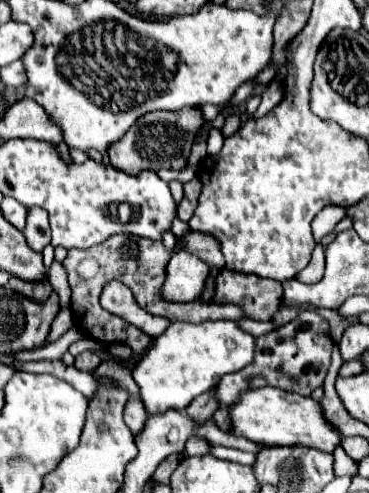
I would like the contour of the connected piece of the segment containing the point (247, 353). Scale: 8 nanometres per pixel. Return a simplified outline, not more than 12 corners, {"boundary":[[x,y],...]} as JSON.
{"boundary":[[235,321],[171,323],[133,367],[145,411],[185,411],[253,361]]}

